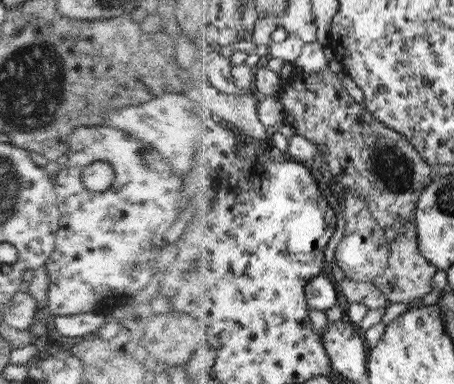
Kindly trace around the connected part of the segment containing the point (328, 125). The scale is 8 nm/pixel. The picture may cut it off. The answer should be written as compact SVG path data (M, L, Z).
M330 63L320 73L308 73L306 78L298 78L292 84L286 84L284 92L279 95L286 112L286 123L293 126L296 134L312 140L316 145L328 148L328 164L333 179L344 188L352 189L358 196L366 196L374 217L385 228L393 228L399 220L416 222L415 214L422 194L432 185L432 166L414 147L412 140L397 130L378 120L364 103L358 102L345 87L343 72L336 63Z

